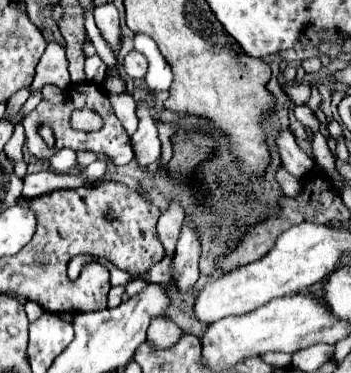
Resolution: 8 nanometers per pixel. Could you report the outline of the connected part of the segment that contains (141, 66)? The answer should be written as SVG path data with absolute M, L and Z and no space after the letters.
M130 51L126 55L126 59L124 59L124 71L134 81L142 79L146 75L146 71L148 71L148 59L142 53L138 53L138 51Z

